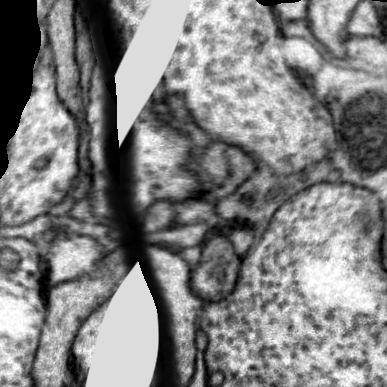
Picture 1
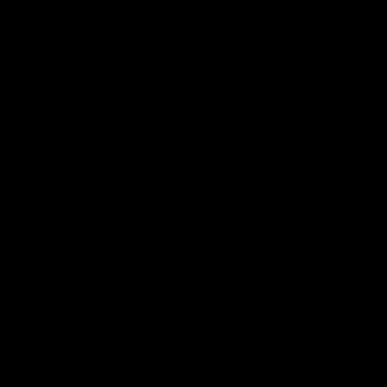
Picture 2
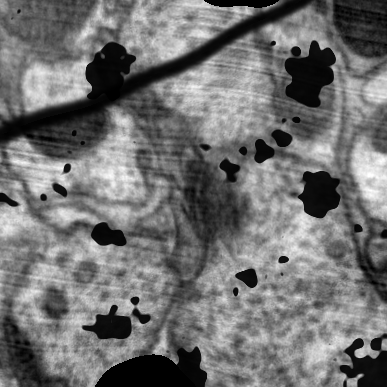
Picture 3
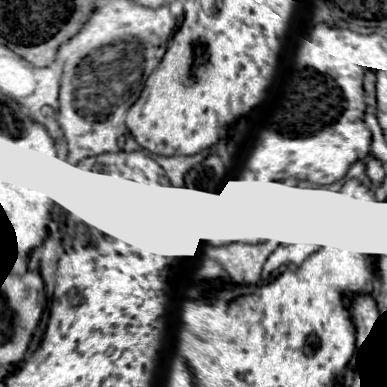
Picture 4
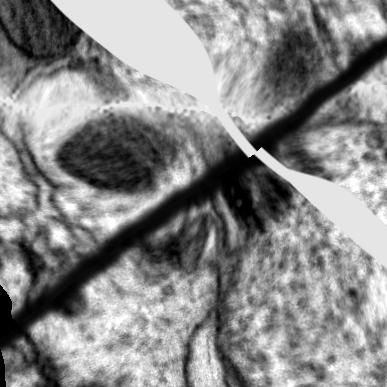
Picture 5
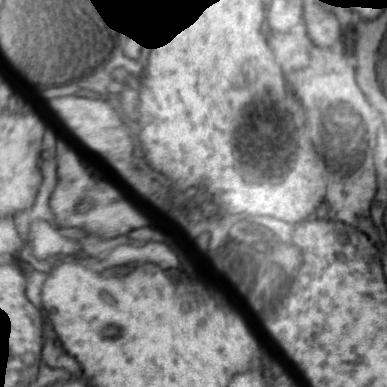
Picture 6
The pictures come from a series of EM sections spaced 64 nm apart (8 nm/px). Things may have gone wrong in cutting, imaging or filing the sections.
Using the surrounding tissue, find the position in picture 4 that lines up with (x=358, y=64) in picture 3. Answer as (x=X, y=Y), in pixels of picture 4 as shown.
(x=40, y=54)

